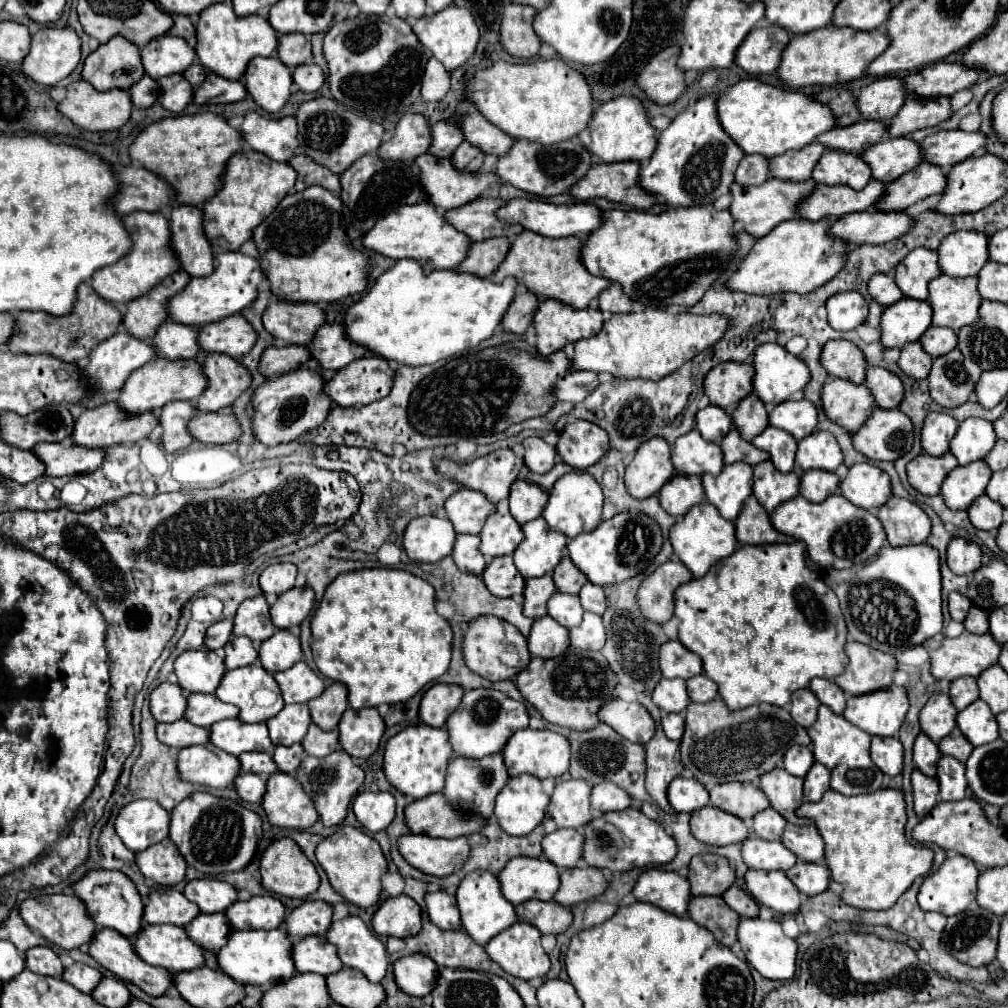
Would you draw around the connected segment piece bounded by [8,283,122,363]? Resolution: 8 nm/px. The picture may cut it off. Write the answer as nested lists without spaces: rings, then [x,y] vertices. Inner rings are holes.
[[[80,283],[76,289],[74,309],[64,317],[48,317],[48,313],[16,313],[14,317],[14,335],[8,339],[8,349],[12,353],[26,355],[52,355],[66,363],[78,363],[104,339],[120,327],[120,309],[104,303],[90,283]]]

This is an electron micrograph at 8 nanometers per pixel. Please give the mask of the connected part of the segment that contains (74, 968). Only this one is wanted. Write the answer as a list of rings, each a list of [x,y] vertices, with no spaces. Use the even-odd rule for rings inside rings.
[[[74,963],[70,967],[64,969],[64,975],[62,979],[68,981],[70,985],[74,985],[76,989],[84,991],[84,993],[92,993],[94,987],[98,985],[102,973],[90,965],[84,965],[84,963]]]

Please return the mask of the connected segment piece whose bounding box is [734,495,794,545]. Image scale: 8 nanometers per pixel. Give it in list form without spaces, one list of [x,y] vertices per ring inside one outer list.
[[[754,495],[748,497],[744,503],[742,513],[734,521],[736,525],[736,537],[742,545],[760,545],[760,543],[794,543],[792,537],[778,533],[772,523],[770,515],[760,507]]]

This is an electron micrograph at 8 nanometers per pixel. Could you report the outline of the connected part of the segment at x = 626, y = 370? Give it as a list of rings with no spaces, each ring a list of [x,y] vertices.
[[[646,307],[640,313],[616,315],[604,321],[600,333],[574,343],[570,369],[610,373],[620,381],[660,381],[662,377],[680,369],[680,365],[684,365],[704,347],[714,345],[714,341],[720,341],[720,335],[724,335],[724,325],[728,325],[724,317],[692,317],[692,313],[670,315],[652,307]]]

